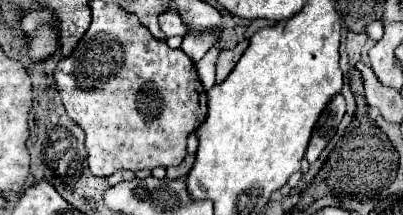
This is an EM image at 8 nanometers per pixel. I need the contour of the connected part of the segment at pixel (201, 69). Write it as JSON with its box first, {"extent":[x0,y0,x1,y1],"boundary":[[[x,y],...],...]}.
{"extent":[196,44,220,90],"boundary":[[[214,44],[214,46],[206,52],[206,56],[204,56],[200,62],[196,62],[198,76],[200,76],[200,80],[202,80],[202,84],[204,84],[206,90],[210,90],[210,88],[214,86],[214,76],[216,76],[216,72],[214,72],[214,62],[216,62],[216,58],[218,58],[218,52],[220,52],[220,46]]]}

